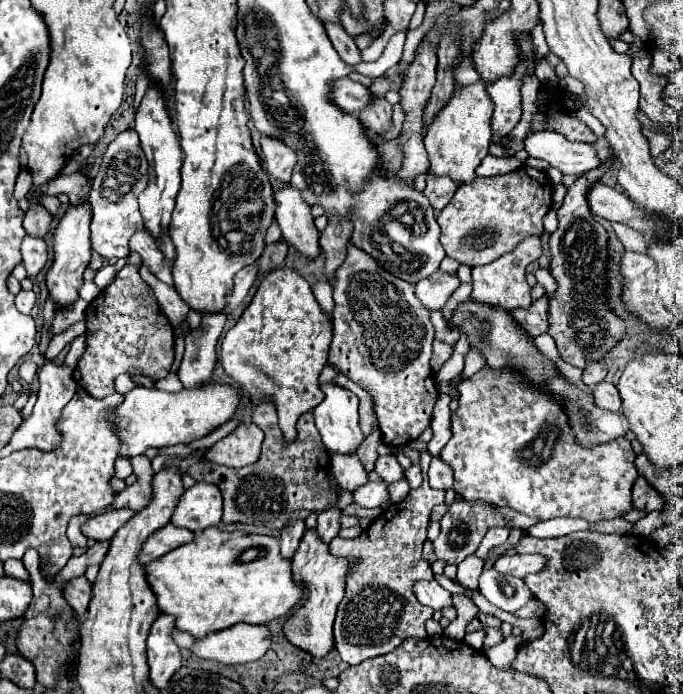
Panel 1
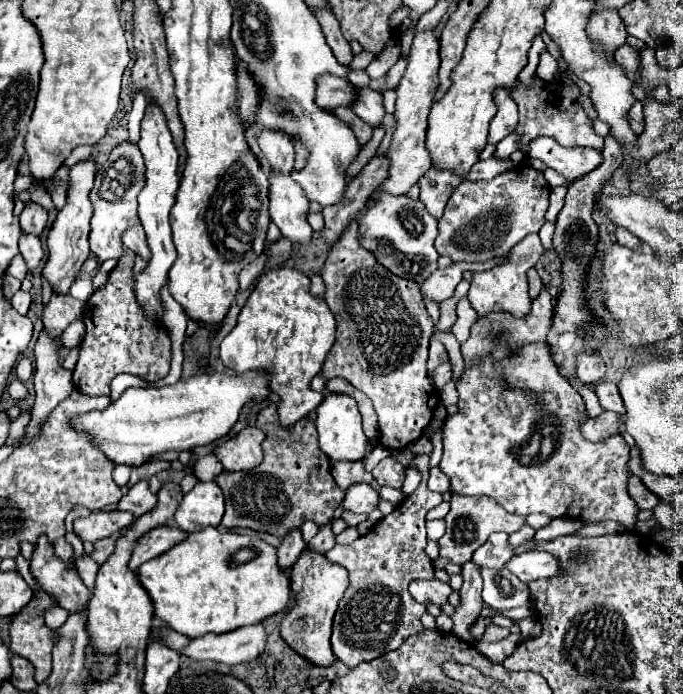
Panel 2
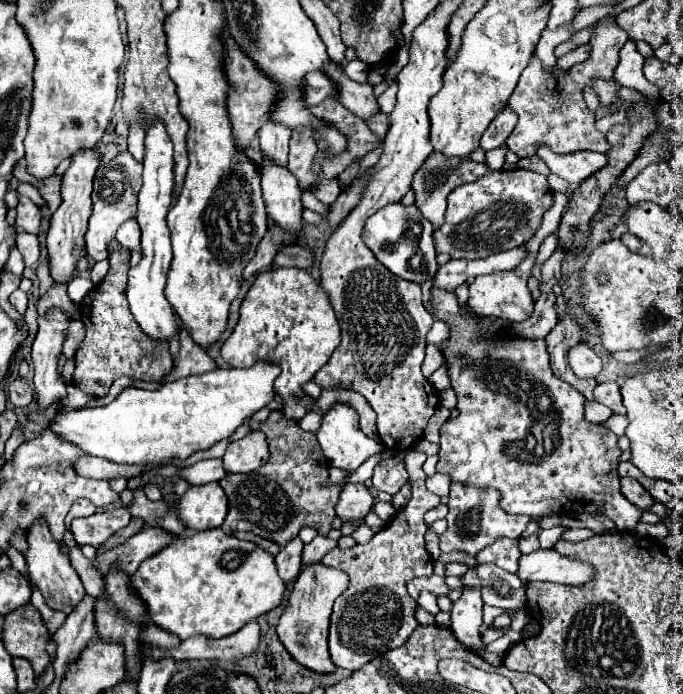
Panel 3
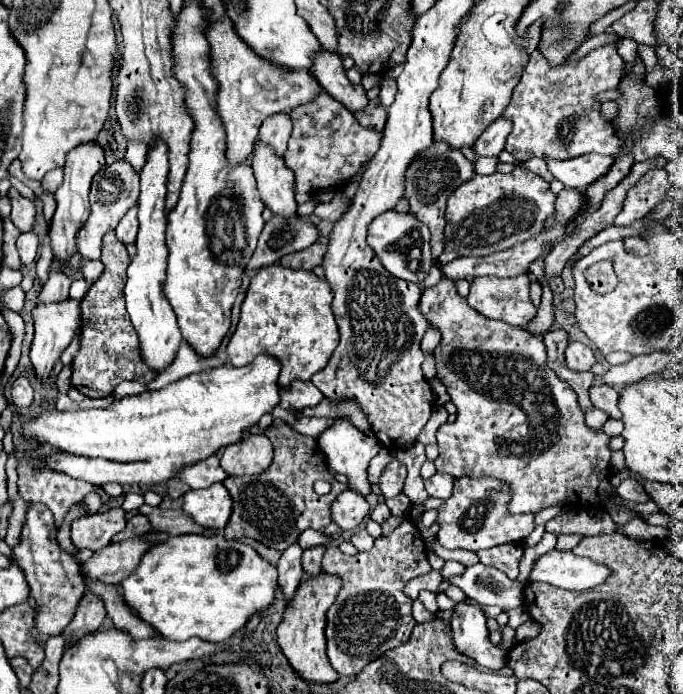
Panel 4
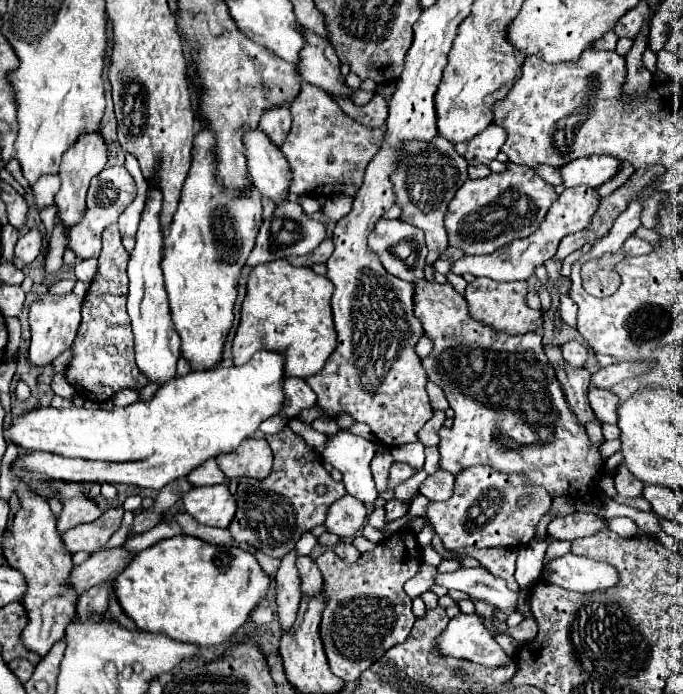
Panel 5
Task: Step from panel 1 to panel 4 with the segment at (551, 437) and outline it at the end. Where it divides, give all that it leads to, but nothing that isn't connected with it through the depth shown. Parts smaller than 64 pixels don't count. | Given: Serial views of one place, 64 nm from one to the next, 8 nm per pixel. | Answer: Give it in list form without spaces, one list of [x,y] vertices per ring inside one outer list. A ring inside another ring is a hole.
[[[442,278],[436,286],[432,288],[424,288],[422,290],[422,296],[420,296],[420,304],[418,304],[420,312],[424,314],[424,318],[428,320],[430,326],[434,326],[436,330],[440,330],[442,334],[442,340],[440,344],[434,348],[434,362],[436,362],[436,378],[440,376],[442,384],[446,386],[446,392],[450,394],[452,398],[452,404],[456,406],[456,420],[452,424],[444,424],[440,426],[438,430],[438,448],[440,448],[440,456],[436,458],[434,466],[438,472],[446,472],[454,478],[458,476],[494,476],[498,480],[504,480],[512,486],[512,500],[508,504],[508,510],[516,512],[516,514],[524,514],[524,512],[540,512],[542,508],[546,506],[552,506],[552,504],[560,504],[560,502],[566,502],[570,508],[602,508],[602,510],[608,510],[608,504],[610,502],[616,502],[620,506],[620,510],[616,512],[610,512],[612,520],[614,522],[624,522],[624,520],[630,520],[634,518],[636,514],[632,510],[628,510],[622,500],[618,496],[614,496],[612,488],[610,488],[610,454],[612,450],[608,448],[608,442],[610,438],[598,430],[590,430],[586,424],[584,424],[584,416],[580,412],[580,406],[578,406],[578,400],[576,400],[576,394],[572,392],[572,388],[562,382],[548,366],[546,366],[546,348],[544,348],[544,342],[542,342],[542,334],[532,334],[524,328],[512,328],[504,322],[496,322],[496,320],[484,320],[484,316],[472,312],[472,308],[468,308],[466,304],[466,298],[458,296],[454,284],[446,278]]]

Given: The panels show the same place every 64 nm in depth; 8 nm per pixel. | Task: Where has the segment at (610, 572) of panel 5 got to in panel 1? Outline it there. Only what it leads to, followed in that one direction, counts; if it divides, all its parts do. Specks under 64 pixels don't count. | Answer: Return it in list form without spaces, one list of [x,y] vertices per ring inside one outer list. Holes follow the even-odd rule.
[[[506,554],[494,564],[494,568],[500,574],[510,574],[524,580],[528,574],[542,572],[546,564],[548,564],[548,558],[542,554]]]

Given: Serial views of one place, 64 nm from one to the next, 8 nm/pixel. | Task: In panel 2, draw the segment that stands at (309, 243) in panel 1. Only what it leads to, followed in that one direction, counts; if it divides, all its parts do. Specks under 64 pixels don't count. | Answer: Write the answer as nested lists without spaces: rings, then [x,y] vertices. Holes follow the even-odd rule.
[[[272,172],[268,176],[270,218],[280,228],[282,236],[296,244],[310,244],[312,228],[306,222],[308,198],[290,174]]]

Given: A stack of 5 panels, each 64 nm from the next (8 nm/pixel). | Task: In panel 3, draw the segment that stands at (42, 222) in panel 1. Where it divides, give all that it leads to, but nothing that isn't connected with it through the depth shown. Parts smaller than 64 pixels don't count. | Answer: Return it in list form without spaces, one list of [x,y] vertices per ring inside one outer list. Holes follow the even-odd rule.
[[[18,196],[18,206],[16,206],[16,228],[22,232],[32,232],[38,234],[40,228],[36,228],[36,204],[30,202],[26,196]]]

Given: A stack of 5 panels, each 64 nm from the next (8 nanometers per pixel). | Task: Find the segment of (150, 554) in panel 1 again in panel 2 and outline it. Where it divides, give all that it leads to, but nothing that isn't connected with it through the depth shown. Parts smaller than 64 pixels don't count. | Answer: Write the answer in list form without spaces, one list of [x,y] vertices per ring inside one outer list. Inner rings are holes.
[[[158,526],[152,528],[150,532],[146,532],[134,546],[132,550],[132,558],[128,562],[130,570],[138,570],[138,566],[146,560],[152,560],[156,556],[160,556],[162,552],[170,550],[174,544],[182,542],[186,538],[186,532],[176,528],[176,526]]]

